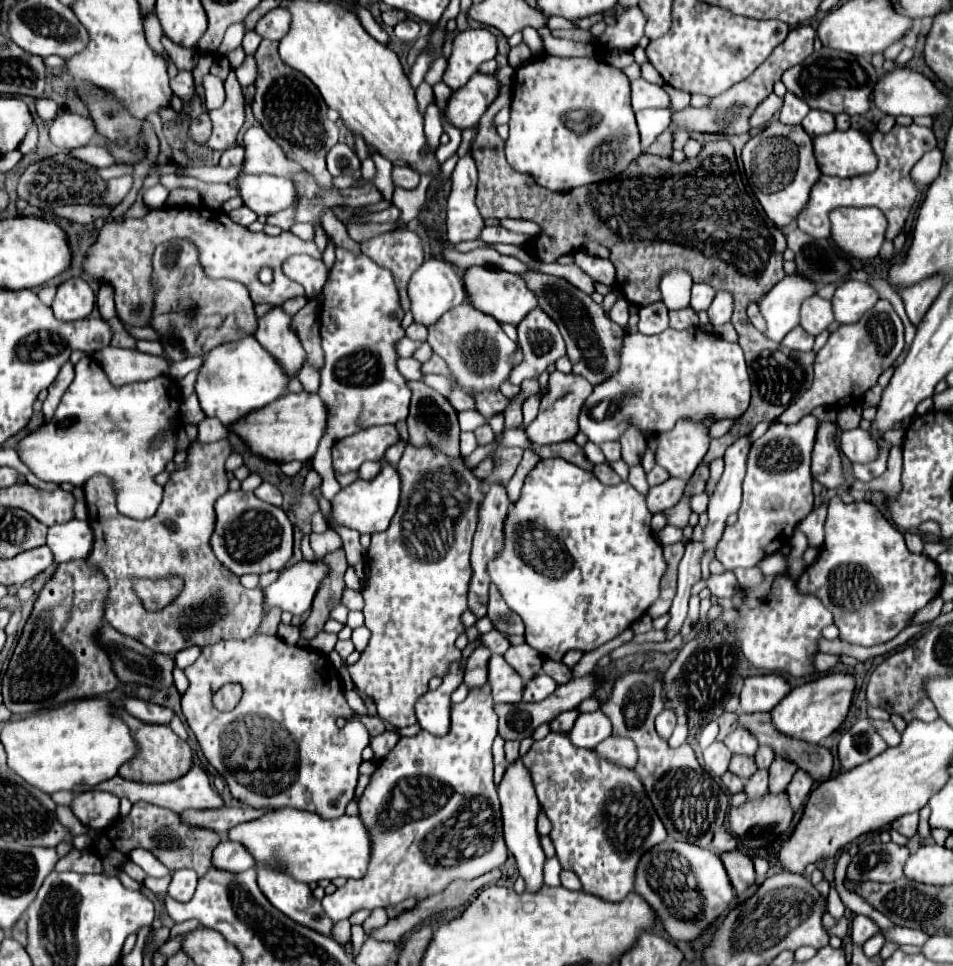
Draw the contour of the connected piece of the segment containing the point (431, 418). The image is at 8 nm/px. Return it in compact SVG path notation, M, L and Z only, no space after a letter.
M409 380L407 386L413 392L411 408L409 408L409 416L407 416L409 442L413 442L413 446L431 444L431 446L437 446L437 450L445 450L445 454L449 454L449 456L459 456L459 422L457 422L457 414L455 414L453 406L439 392L425 386L423 382Z

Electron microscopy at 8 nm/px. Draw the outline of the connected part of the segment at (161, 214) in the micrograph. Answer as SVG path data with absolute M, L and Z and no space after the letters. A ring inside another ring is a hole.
M159 208L149 212L147 216L133 220L125 218L123 222L109 222L101 228L97 242L87 250L83 260L83 270L97 284L109 284L115 290L115 308L117 316L125 326L149 326L153 312L153 282L151 282L151 258L159 244L169 242L173 238L183 238L195 244L199 252L199 262L203 272L213 278L227 278L241 282L249 292L255 304L269 302L273 306L281 306L285 300L303 296L301 284L289 280L281 264L293 254L309 254L313 258L321 258L315 242L303 242L291 232L281 232L279 236L269 236L265 232L251 232L245 226L235 224L223 210L211 208ZM271 268L273 282L269 286L259 282L259 270ZM143 304L143 314L133 314L135 306Z

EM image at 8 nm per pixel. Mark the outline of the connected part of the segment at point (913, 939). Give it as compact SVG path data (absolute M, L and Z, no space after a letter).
M893 928L889 932L883 932L885 938L889 942L897 942L899 946L903 944L915 944L915 946L923 946L929 940L929 934L921 932L921 930L911 930L911 928Z

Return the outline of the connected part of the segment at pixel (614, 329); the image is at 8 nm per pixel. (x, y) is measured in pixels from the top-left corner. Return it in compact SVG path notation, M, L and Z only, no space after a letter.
M523 272L521 278L525 280L527 288L535 294L539 308L545 310L559 326L561 336L567 344L567 356L573 364L573 372L587 378L593 386L609 378L617 370L617 344L621 344L621 332L625 330L611 322L603 314L603 308L597 302L593 302L589 294L575 288L563 278L545 272Z

